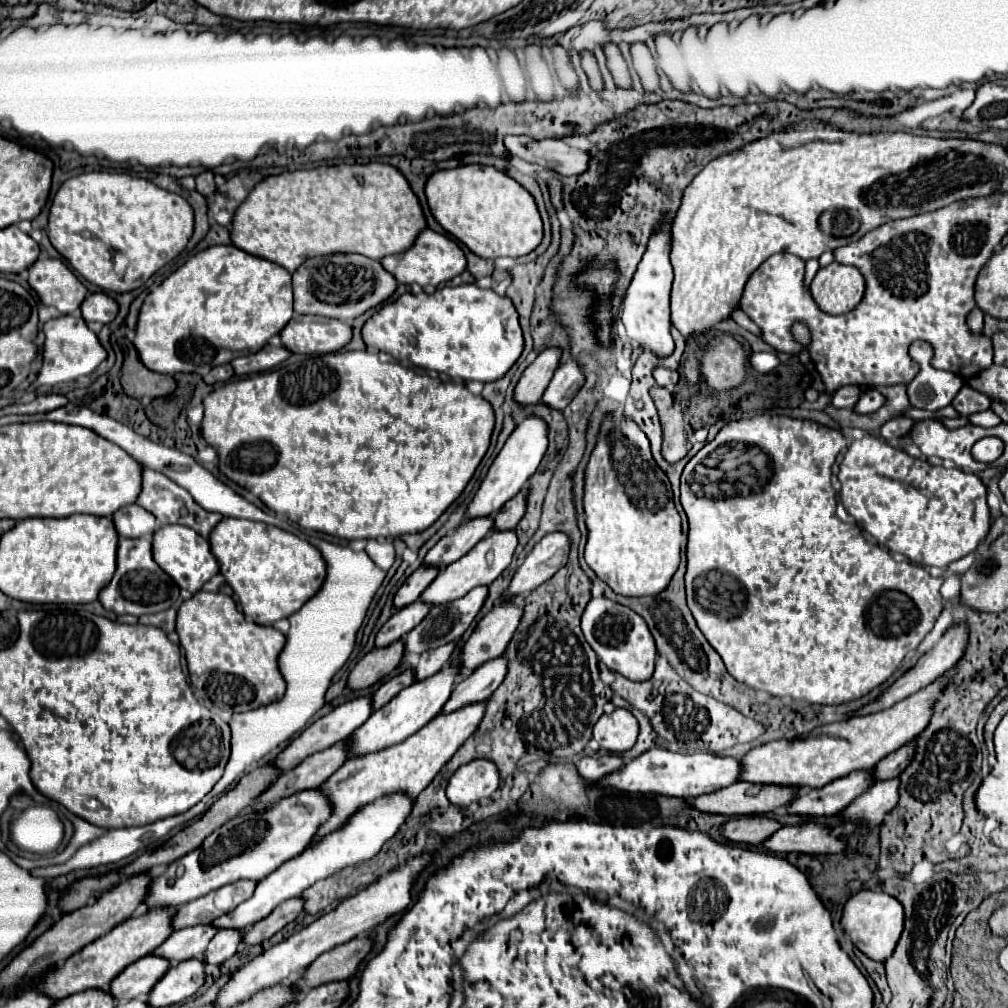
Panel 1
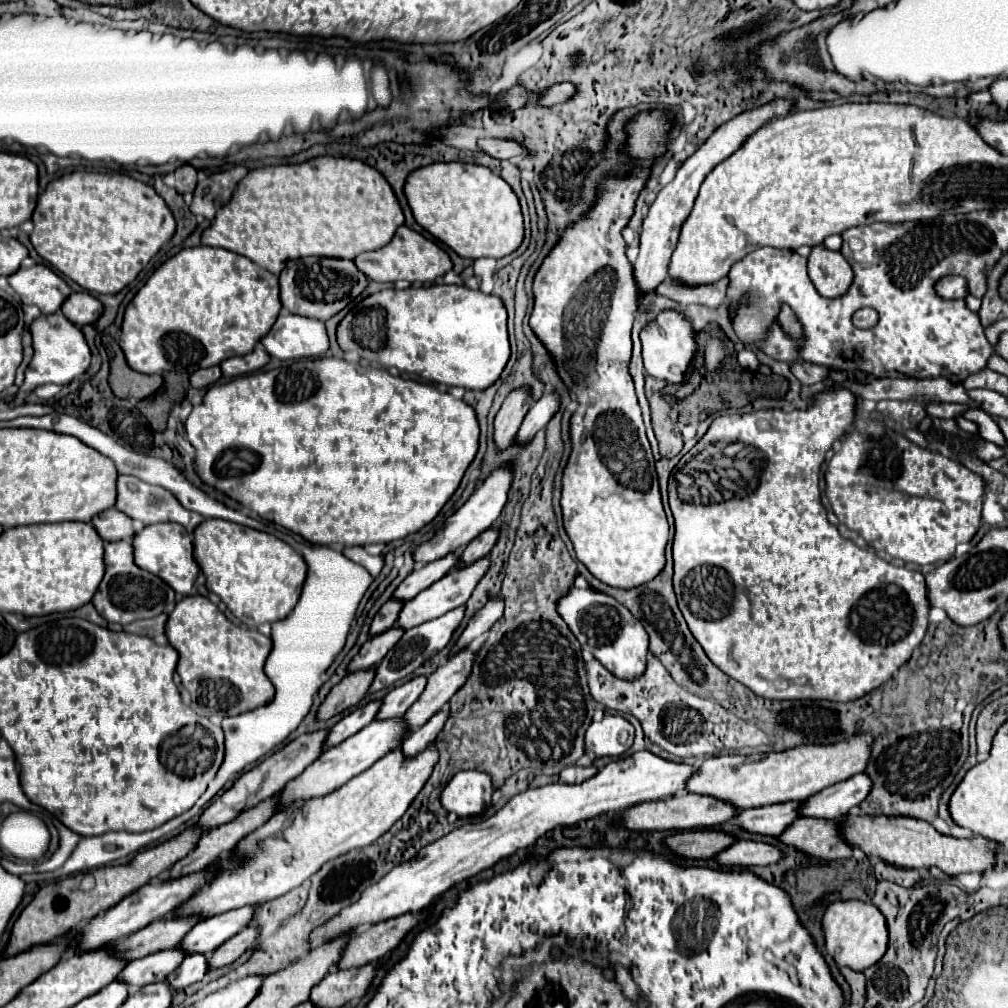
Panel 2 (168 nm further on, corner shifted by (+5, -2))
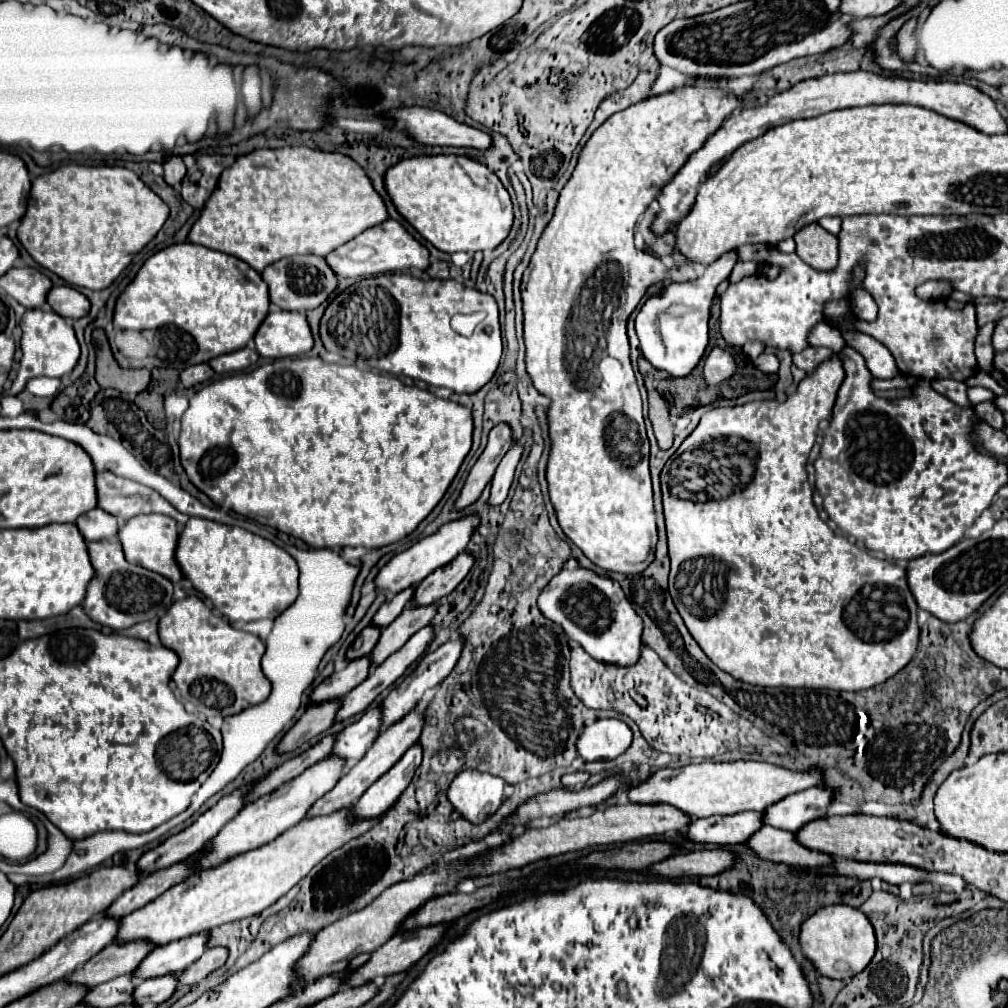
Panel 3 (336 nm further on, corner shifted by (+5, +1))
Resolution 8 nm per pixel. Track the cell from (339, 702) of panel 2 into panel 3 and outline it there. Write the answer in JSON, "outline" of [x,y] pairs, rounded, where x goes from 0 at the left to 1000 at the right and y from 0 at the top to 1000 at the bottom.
{"outline":[[[324,695],[316,701],[305,701],[299,713],[277,735],[275,747],[289,747],[297,743],[301,737],[305,737],[309,731],[324,725],[330,719],[334,703],[336,703],[334,695]]]}

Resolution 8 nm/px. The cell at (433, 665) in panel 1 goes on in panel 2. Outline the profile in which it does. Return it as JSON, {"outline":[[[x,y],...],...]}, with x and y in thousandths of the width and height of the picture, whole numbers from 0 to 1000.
{"outline":[[[412,671],[404,679],[392,681],[380,692],[380,700],[374,708],[374,712],[390,712],[390,710],[402,708],[404,702],[418,690],[418,687],[422,685],[422,679],[424,679],[424,671]]]}

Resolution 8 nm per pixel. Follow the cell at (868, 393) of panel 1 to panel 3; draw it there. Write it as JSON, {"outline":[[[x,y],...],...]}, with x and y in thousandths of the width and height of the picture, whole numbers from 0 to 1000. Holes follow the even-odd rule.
{"outline":[[[824,352],[779,398],[763,396],[729,404],[707,404],[656,467],[658,511],[666,553],[664,588],[668,598],[699,650],[719,668],[745,680],[854,686],[878,678],[910,646],[910,598],[900,582],[900,566],[888,559],[864,553],[858,545],[842,539],[840,533],[830,533],[813,515],[805,497],[807,485],[801,477],[799,459],[809,441],[813,420],[824,414],[836,374],[838,368],[832,352]],[[733,412],[737,414],[733,416]],[[705,438],[723,443],[723,447],[713,443],[719,447],[719,453],[697,451],[701,447],[699,441]],[[725,443],[731,443],[731,459]],[[678,465],[695,469],[680,471],[676,469]]]}

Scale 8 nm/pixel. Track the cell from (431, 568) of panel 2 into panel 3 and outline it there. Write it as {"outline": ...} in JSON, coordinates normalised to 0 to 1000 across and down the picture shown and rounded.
{"outline":[[[404,584],[402,588],[394,588],[394,592],[382,596],[382,598],[376,602],[376,606],[372,608],[368,620],[376,622],[376,624],[388,620],[388,618],[394,614],[394,610],[398,610],[398,606],[402,604],[402,600],[408,596],[408,588],[410,588],[410,586]]]}

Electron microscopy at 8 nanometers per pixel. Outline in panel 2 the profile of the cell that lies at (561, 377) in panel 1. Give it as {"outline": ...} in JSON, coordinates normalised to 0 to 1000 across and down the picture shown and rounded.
{"outline":[[[549,387],[541,389],[523,409],[523,413],[513,429],[513,438],[525,438],[533,427],[543,423],[543,419],[549,415],[549,411],[553,407],[555,407],[555,393]]]}

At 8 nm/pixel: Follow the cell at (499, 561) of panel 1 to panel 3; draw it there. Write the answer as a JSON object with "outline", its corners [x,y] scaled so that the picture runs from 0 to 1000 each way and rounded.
{"outline":[[[408,598],[400,604],[400,608],[378,626],[378,632],[372,640],[372,644],[366,648],[366,656],[368,656],[368,664],[372,664],[374,660],[378,660],[378,656],[382,656],[386,650],[390,650],[392,646],[396,646],[410,628],[414,628],[416,624],[420,624],[426,618],[426,612],[430,612],[430,608],[434,606],[434,600],[426,600],[426,602],[410,602]]]}

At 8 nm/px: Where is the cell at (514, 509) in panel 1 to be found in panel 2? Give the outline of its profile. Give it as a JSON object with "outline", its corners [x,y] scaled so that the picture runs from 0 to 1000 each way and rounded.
{"outline":[[[495,522],[483,524],[477,532],[473,532],[471,536],[467,536],[463,540],[463,544],[457,548],[457,558],[465,560],[469,556],[475,556],[477,552],[483,552],[487,548],[487,544],[491,542],[493,534],[495,534]]]}

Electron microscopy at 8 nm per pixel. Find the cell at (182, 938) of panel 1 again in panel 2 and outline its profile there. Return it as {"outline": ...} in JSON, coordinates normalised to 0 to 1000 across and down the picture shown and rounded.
{"outline":[[[180,937],[152,944],[148,948],[128,954],[124,962],[118,966],[118,972],[124,972],[130,980],[140,980],[142,976],[154,976],[166,972],[166,968],[182,954],[184,948],[186,942]]]}

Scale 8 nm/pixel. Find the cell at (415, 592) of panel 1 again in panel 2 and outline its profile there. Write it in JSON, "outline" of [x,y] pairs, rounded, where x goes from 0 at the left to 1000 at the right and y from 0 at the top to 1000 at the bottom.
{"outline":[[[386,593],[378,601],[378,605],[374,607],[374,611],[370,613],[370,619],[368,619],[368,627],[366,629],[376,629],[376,627],[382,627],[382,623],[388,623],[394,617],[396,607],[398,607],[400,601],[402,601],[402,597],[392,595],[392,593]]]}

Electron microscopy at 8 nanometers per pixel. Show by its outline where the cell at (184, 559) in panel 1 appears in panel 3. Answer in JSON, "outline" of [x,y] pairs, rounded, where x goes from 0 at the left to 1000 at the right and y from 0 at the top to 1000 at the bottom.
{"outline":[[[136,511],[132,515],[128,515],[116,529],[120,541],[122,541],[122,549],[124,555],[132,561],[142,561],[148,566],[156,566],[162,572],[166,572],[168,576],[180,576],[182,570],[178,568],[178,563],[174,559],[174,543],[176,543],[176,519],[170,513],[164,511]]]}

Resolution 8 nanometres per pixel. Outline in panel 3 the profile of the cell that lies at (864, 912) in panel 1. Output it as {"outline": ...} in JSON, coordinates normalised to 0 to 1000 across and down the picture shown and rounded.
{"outline":[[[824,898],[807,906],[807,910],[797,914],[793,934],[797,949],[805,953],[811,967],[834,973],[842,973],[844,969],[854,965],[862,957],[870,938],[862,912],[852,902],[842,898]]]}

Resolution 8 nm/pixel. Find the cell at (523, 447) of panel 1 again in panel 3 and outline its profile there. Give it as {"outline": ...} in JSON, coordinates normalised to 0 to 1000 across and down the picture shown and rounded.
{"outline":[[[465,511],[465,513],[457,513],[453,517],[445,517],[441,519],[432,531],[426,531],[422,535],[418,535],[416,539],[412,539],[410,543],[406,543],[404,547],[392,551],[382,563],[376,564],[374,572],[372,572],[372,582],[382,584],[386,588],[396,588],[402,586],[406,582],[412,582],[416,576],[420,576],[424,570],[428,570],[432,564],[443,561],[445,557],[449,557],[455,549],[461,547],[461,541],[465,539],[465,533],[469,529],[473,521],[473,511]]]}

